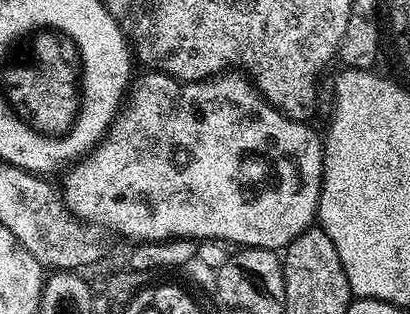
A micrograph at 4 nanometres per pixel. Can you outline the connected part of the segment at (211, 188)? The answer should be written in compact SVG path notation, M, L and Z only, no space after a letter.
M144 72L144 75L133 81L126 101L112 127L108 129L104 139L91 154L80 159L79 162L69 165L63 171L64 188L62 197L70 213L82 223L92 223L107 228L109 231L117 230L129 238L129 243L165 242L173 238L187 238L201 240L200 238L217 238L220 242L237 242L240 248L253 250L283 251L302 232L306 232L317 221L316 209L322 202L324 189L324 144L321 135L316 135L308 127L307 121L299 118L288 118L278 108L274 108L261 96L251 78L240 74L221 72L214 78L204 78L201 82L177 82L168 74L159 72Z

